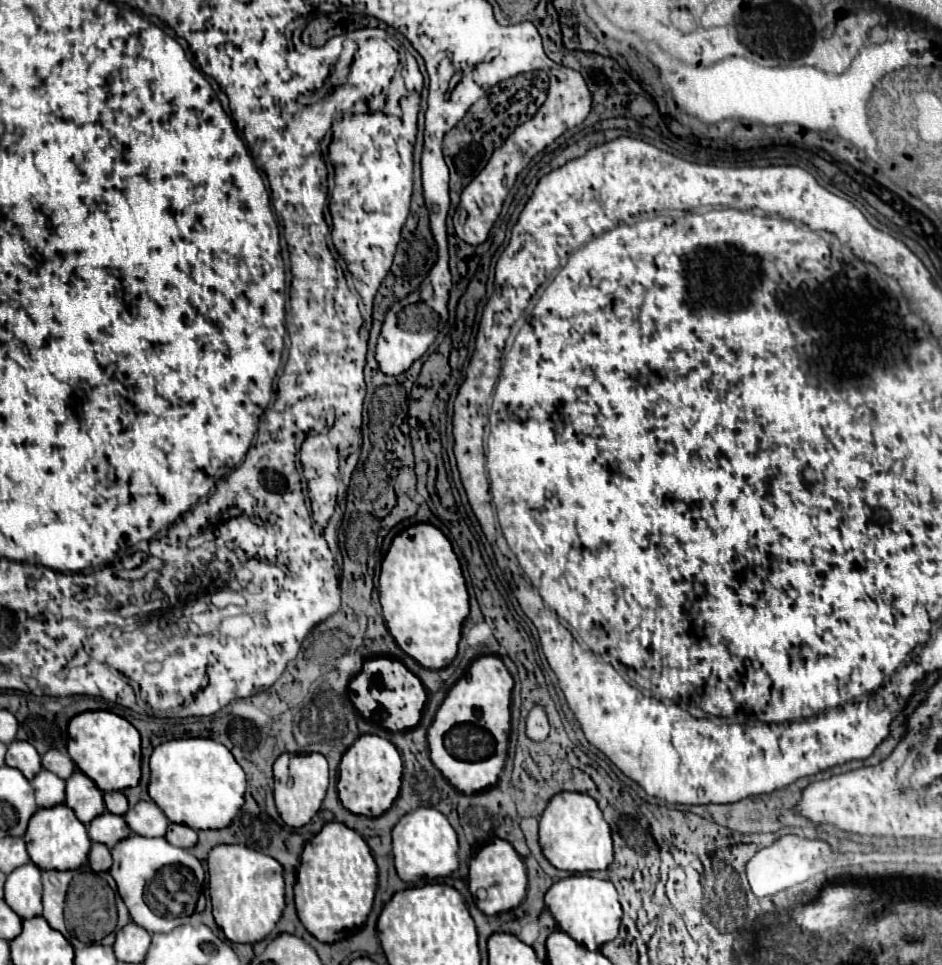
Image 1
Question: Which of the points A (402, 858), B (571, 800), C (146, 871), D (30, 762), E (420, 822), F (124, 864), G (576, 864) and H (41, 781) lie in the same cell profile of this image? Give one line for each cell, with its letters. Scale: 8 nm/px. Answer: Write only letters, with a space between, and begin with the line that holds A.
A E
B G
C F
D
H

